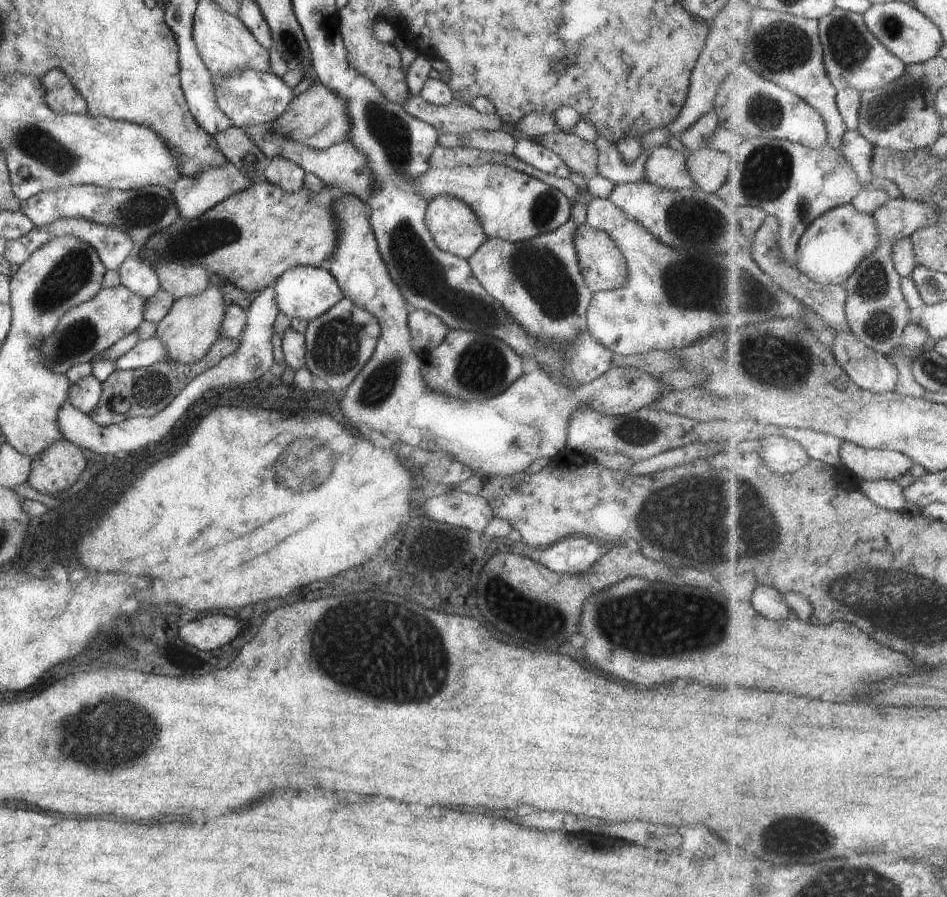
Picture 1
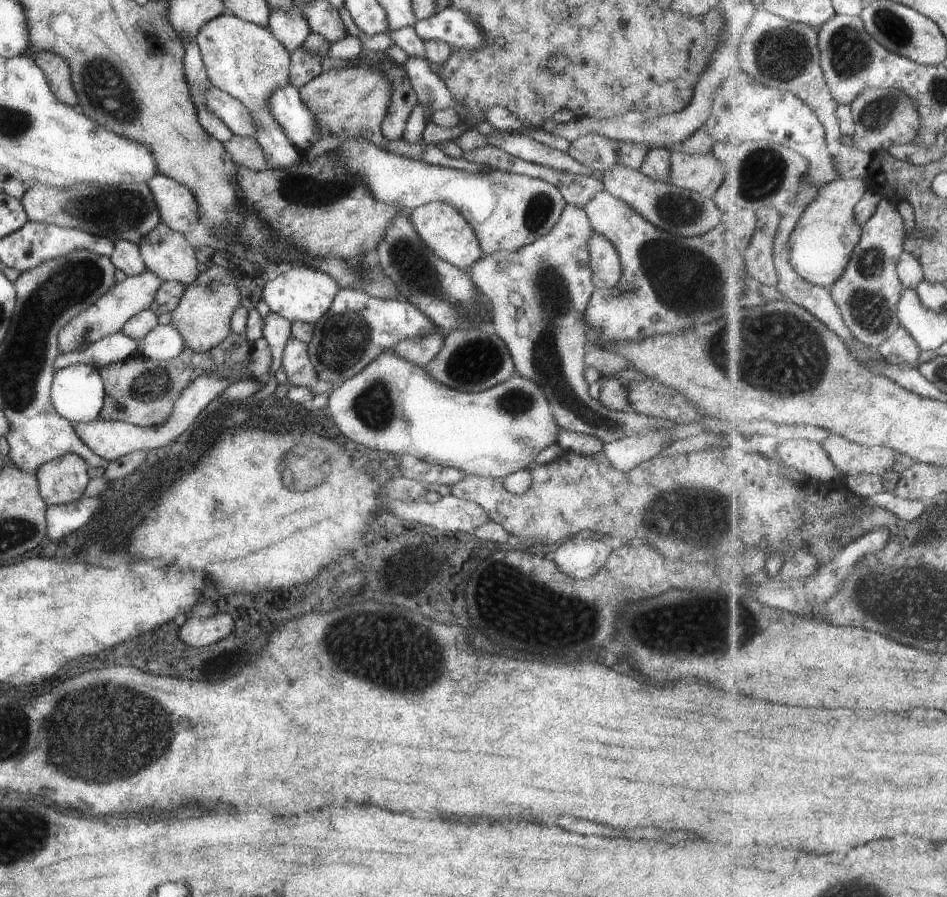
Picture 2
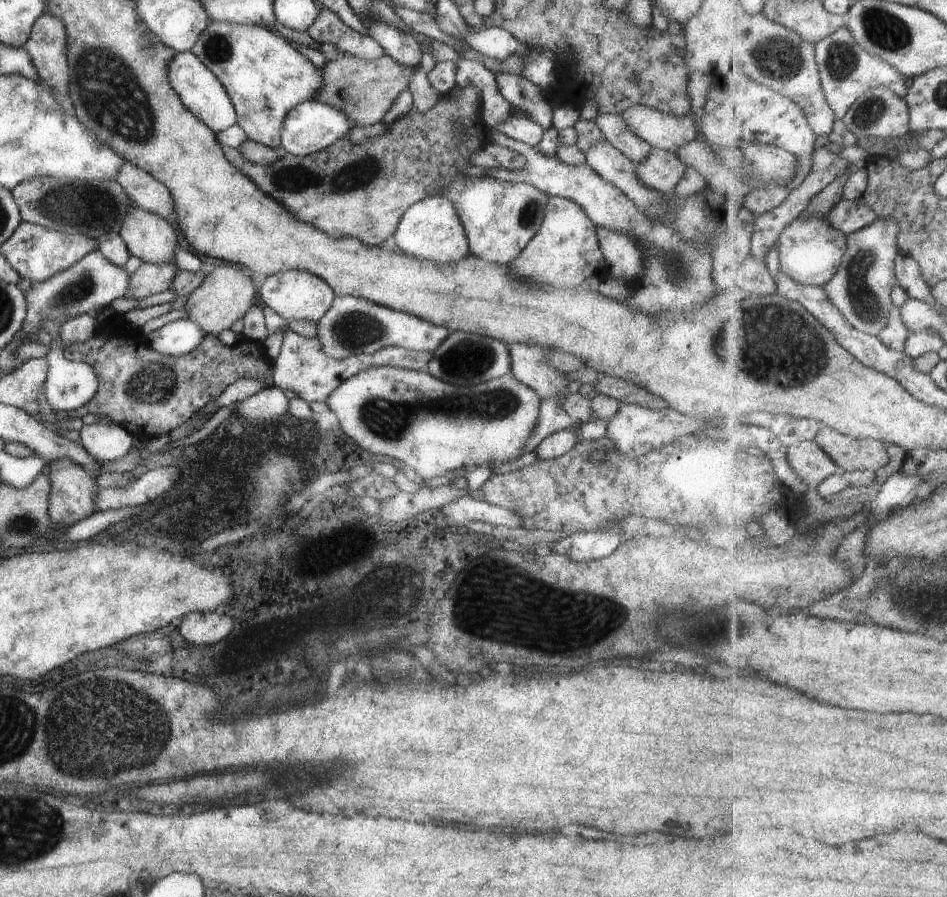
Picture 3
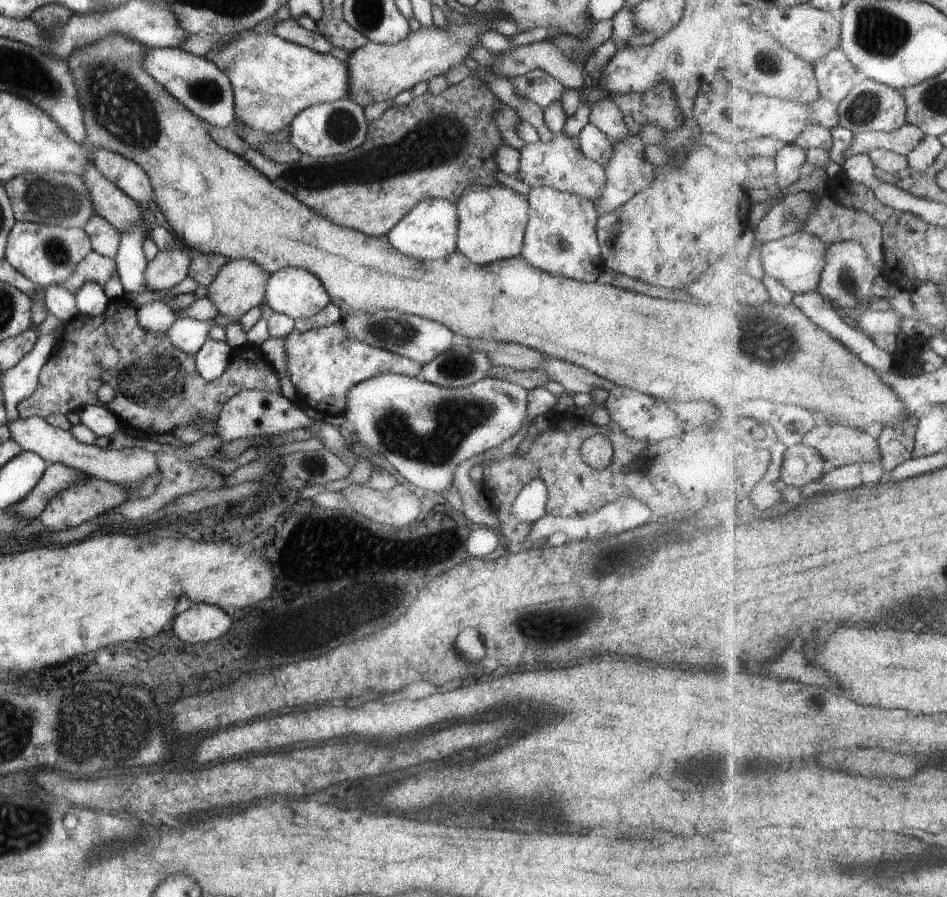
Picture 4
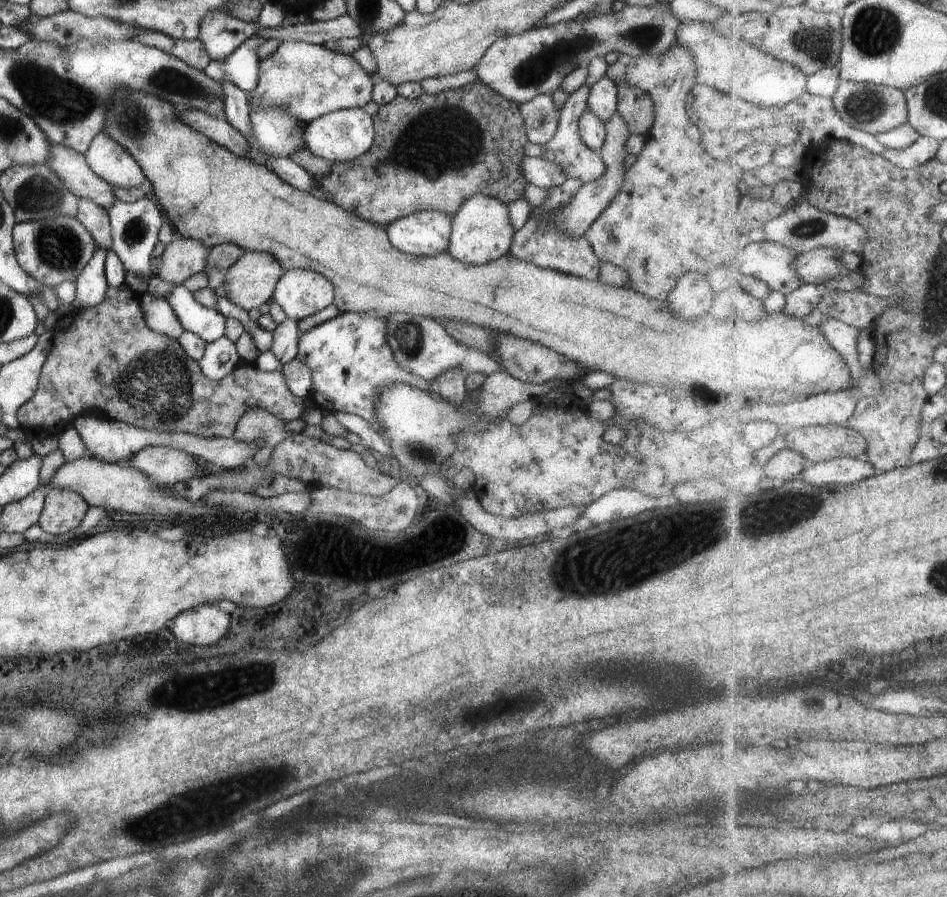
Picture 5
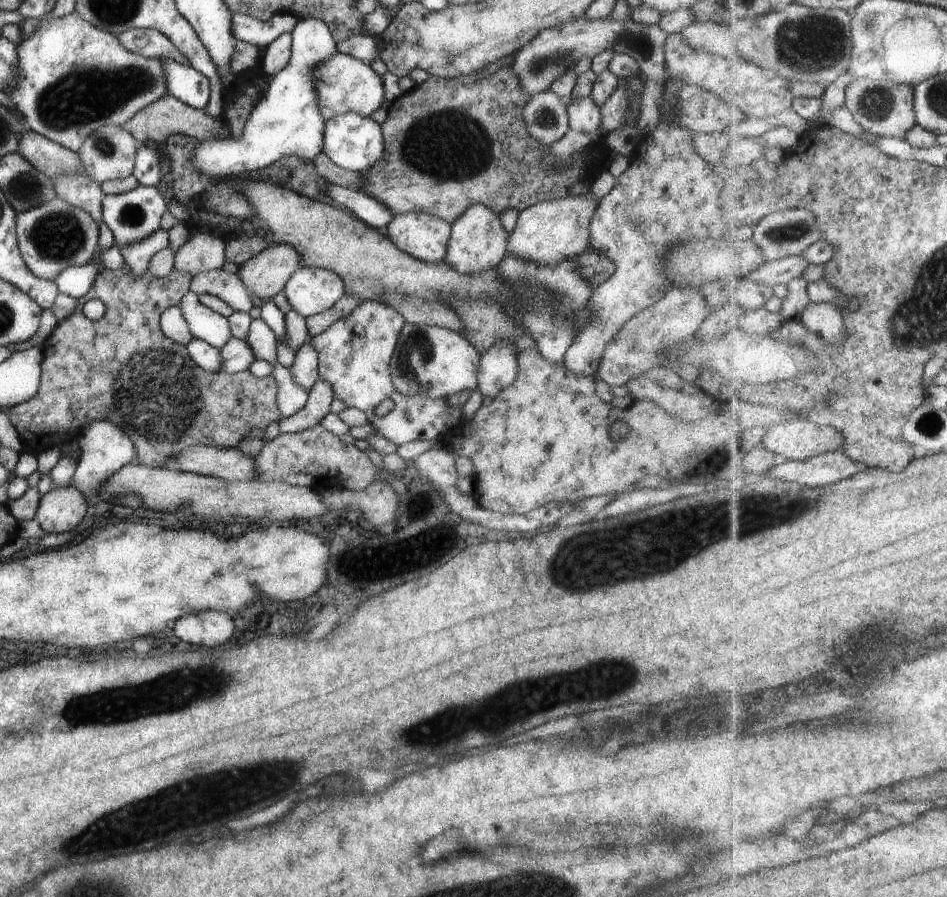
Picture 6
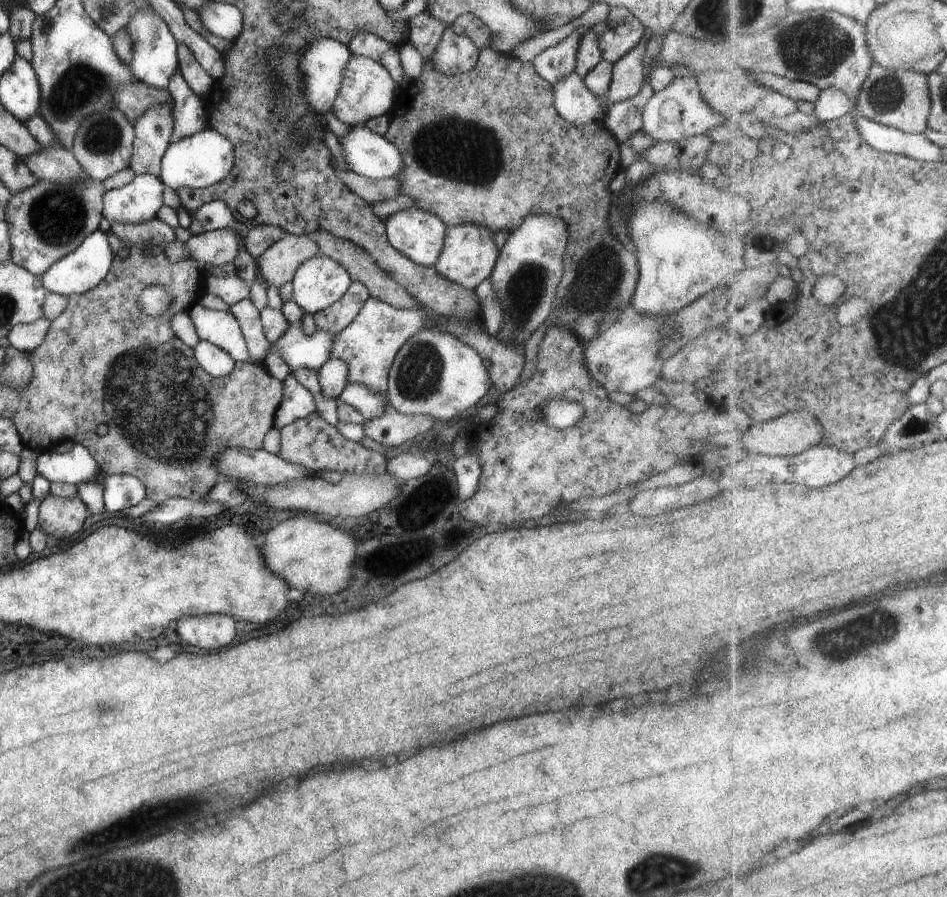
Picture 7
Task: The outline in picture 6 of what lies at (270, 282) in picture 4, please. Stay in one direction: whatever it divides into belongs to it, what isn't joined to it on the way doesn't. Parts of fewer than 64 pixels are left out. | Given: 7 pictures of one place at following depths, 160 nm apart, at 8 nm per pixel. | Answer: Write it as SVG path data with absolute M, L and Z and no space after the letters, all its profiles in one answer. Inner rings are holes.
M301 264L287 279L282 291L290 308L307 318L327 310L344 294L344 286L334 272Z

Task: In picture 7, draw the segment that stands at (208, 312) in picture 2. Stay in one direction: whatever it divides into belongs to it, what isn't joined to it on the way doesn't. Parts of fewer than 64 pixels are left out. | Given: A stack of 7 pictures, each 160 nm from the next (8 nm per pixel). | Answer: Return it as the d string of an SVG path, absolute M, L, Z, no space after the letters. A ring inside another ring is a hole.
M286 233L283 238L278 238L271 246L268 246L257 258L258 270L264 283L280 287L289 282L294 275L295 269L307 259L319 254L317 245L309 240L307 235L294 235Z

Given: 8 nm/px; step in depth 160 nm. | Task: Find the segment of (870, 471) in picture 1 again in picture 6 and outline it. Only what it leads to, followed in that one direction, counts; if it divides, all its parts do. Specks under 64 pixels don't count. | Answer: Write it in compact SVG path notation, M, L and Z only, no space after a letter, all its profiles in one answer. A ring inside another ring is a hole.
M791 420L771 428L763 446L789 460L809 460L819 454L843 451L844 436L835 427L819 426L810 420Z

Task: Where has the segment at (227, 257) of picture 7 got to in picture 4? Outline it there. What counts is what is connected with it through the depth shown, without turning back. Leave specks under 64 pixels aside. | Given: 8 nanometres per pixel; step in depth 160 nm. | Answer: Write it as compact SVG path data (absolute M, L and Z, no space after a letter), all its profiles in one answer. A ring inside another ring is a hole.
M182 245L179 249L158 250L155 258L147 262L143 272L143 284L151 290L168 290L187 277L191 259Z

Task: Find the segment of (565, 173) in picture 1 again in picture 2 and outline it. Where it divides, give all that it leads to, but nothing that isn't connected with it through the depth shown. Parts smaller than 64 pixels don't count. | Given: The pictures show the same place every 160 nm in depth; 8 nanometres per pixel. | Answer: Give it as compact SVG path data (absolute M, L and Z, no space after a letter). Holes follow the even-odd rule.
M498 131L485 134L485 142L487 145L492 145L507 152L507 154L517 156L517 158L532 164L553 168L559 172L571 172L582 176L591 175L590 169L584 168L579 162L572 160L566 152L549 148L541 142L532 140L529 136Z

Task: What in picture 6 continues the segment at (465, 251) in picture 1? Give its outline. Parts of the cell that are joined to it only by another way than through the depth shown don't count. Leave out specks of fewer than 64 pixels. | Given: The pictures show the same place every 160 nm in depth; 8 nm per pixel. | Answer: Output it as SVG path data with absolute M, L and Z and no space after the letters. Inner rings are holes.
M417 211L396 214L382 231L413 258L428 263L444 260L450 224L439 217Z

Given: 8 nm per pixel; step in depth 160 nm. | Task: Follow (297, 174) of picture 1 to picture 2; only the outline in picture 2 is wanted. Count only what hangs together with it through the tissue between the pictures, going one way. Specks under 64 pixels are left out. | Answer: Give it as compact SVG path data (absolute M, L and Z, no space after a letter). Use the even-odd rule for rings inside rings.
M230 13L205 22L197 30L194 40L209 83L241 102L251 116L255 142L262 149L268 168L285 168L297 164L303 155L292 147L269 112L271 92L289 84L287 48L283 48L283 44L267 28L243 21Z

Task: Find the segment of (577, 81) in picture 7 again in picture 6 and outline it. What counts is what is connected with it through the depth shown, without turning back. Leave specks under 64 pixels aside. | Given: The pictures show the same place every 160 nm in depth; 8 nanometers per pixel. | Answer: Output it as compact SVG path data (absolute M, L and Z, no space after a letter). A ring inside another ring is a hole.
M591 97L566 98L568 128L577 132L593 132L600 124L600 106Z

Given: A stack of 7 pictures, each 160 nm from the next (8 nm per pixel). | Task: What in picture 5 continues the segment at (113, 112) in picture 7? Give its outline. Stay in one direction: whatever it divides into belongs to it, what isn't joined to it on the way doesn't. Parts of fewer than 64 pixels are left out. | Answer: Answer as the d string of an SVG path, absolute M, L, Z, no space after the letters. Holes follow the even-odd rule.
M103 132L90 140L83 156L87 166L112 187L138 188L145 178L137 161Z

